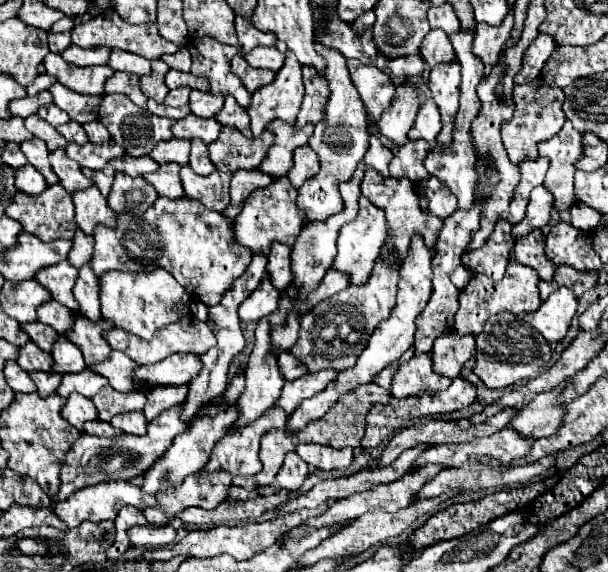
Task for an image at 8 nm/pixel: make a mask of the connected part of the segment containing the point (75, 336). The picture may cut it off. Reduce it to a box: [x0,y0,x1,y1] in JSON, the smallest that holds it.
[65,318,113,366]

